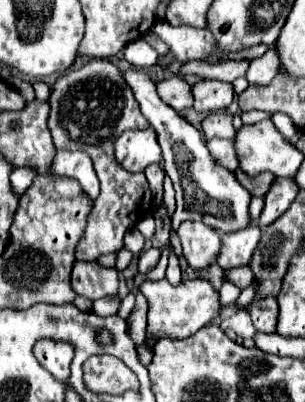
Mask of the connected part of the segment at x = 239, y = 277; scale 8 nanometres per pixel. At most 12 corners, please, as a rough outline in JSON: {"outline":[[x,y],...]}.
{"outline":[[250,267],[226,269],[224,279],[238,289],[252,283]]}

